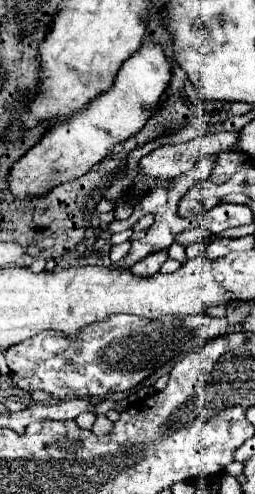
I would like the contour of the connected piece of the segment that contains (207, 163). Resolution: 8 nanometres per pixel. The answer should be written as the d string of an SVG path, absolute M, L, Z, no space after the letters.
M220 152L200 156L200 158L198 158L198 162L194 164L194 168L192 168L190 172L180 174L178 178L170 180L166 186L160 186L160 188L150 190L150 192L148 192L148 194L146 194L146 196L144 196L144 198L142 198L142 200L140 200L140 202L134 206L134 216L144 216L144 214L152 212L152 214L156 216L156 220L154 220L154 224L148 228L148 232L146 232L146 236L144 236L142 240L132 240L130 254L128 254L124 260L116 262L116 264L114 264L114 268L124 268L124 270L130 270L130 268L132 268L136 262L140 262L144 256L150 256L150 254L154 254L154 252L160 252L160 250L170 248L170 246L174 244L174 236L176 236L178 232L198 228L200 218L180 218L180 216L176 214L176 208L178 208L180 200L184 198L184 194L186 194L186 190L188 190L190 186L194 186L196 182L206 180L206 178L210 176L210 172L214 170L214 164L216 164L218 156L220 156Z

